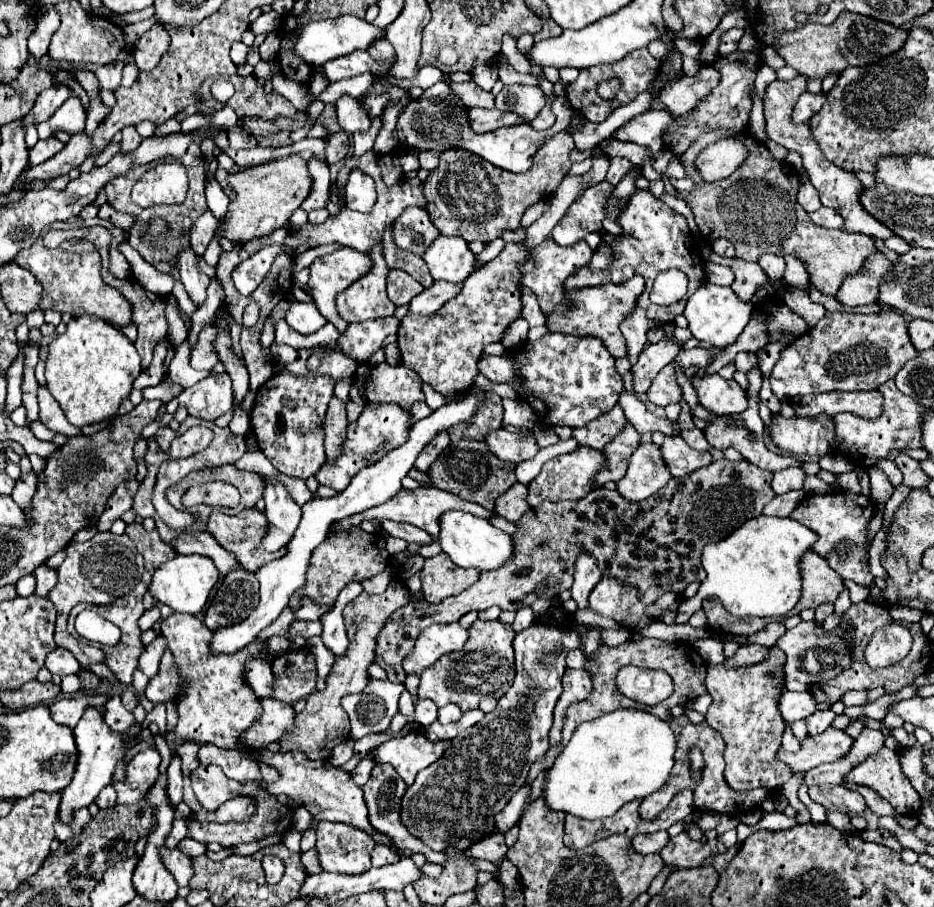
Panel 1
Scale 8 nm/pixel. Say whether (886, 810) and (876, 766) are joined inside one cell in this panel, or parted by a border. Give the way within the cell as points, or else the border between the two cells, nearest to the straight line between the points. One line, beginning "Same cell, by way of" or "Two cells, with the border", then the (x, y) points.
Two cells, with the border (845, 780), (846, 782), (870, 787), (882, 798), (888, 800), (892, 808), (899, 815)

